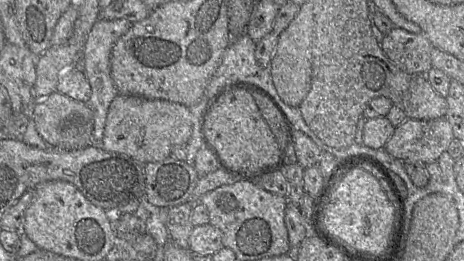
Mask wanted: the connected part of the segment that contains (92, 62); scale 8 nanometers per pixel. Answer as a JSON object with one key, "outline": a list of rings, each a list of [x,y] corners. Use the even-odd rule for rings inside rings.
{"outline":[[[99,18],[94,23],[84,47],[82,70],[91,86],[91,96],[86,103],[94,112],[93,142],[97,145],[100,144],[103,137],[109,106],[112,100],[119,94],[111,77],[111,51],[117,40],[123,36],[132,25],[132,22],[124,18],[113,20]]]}

